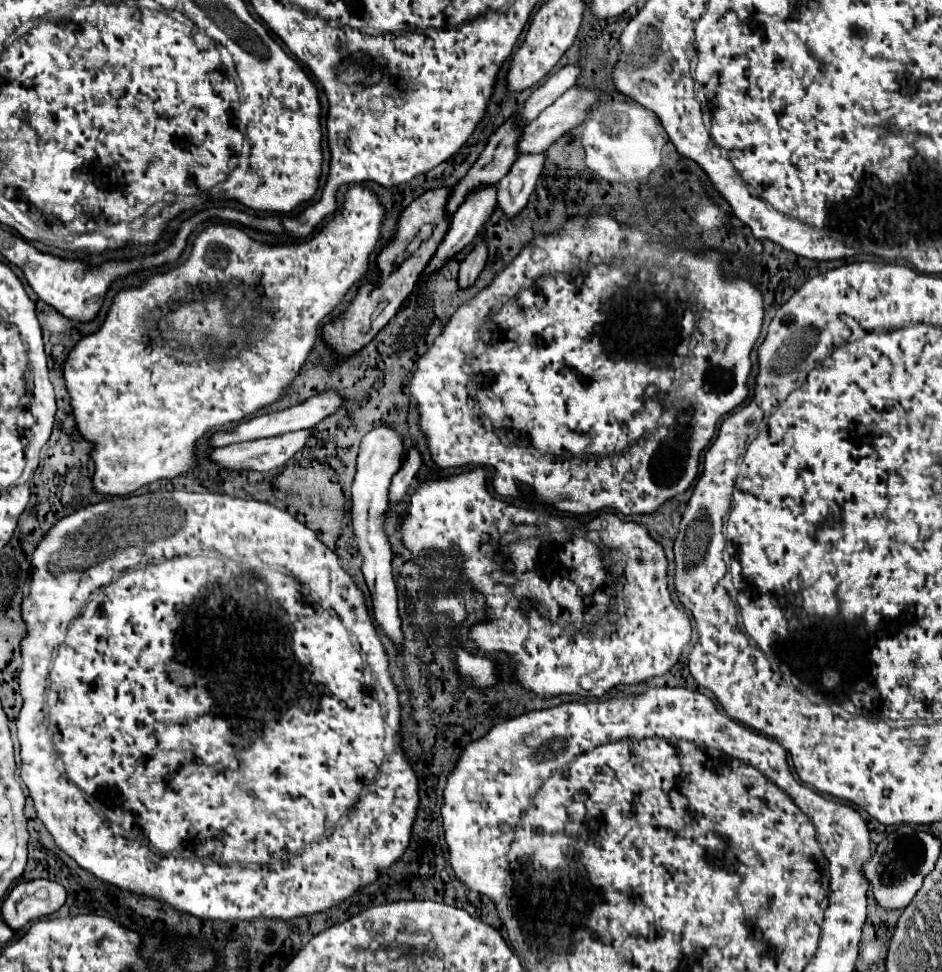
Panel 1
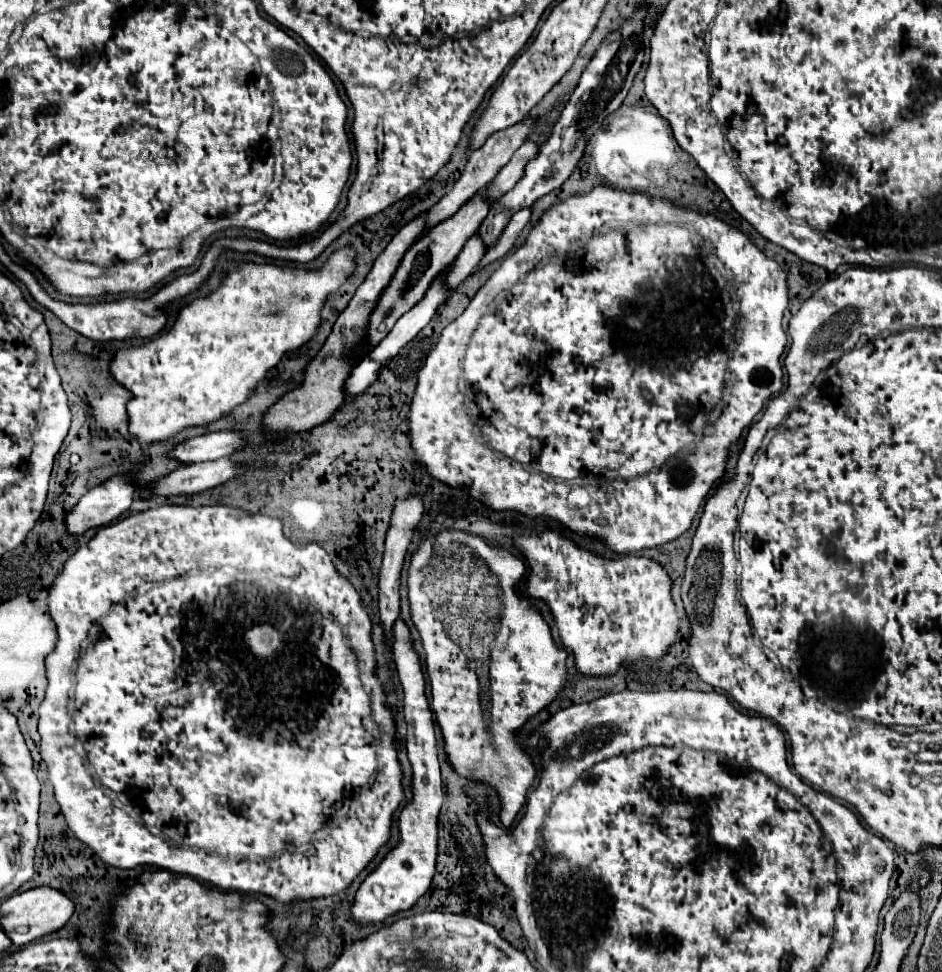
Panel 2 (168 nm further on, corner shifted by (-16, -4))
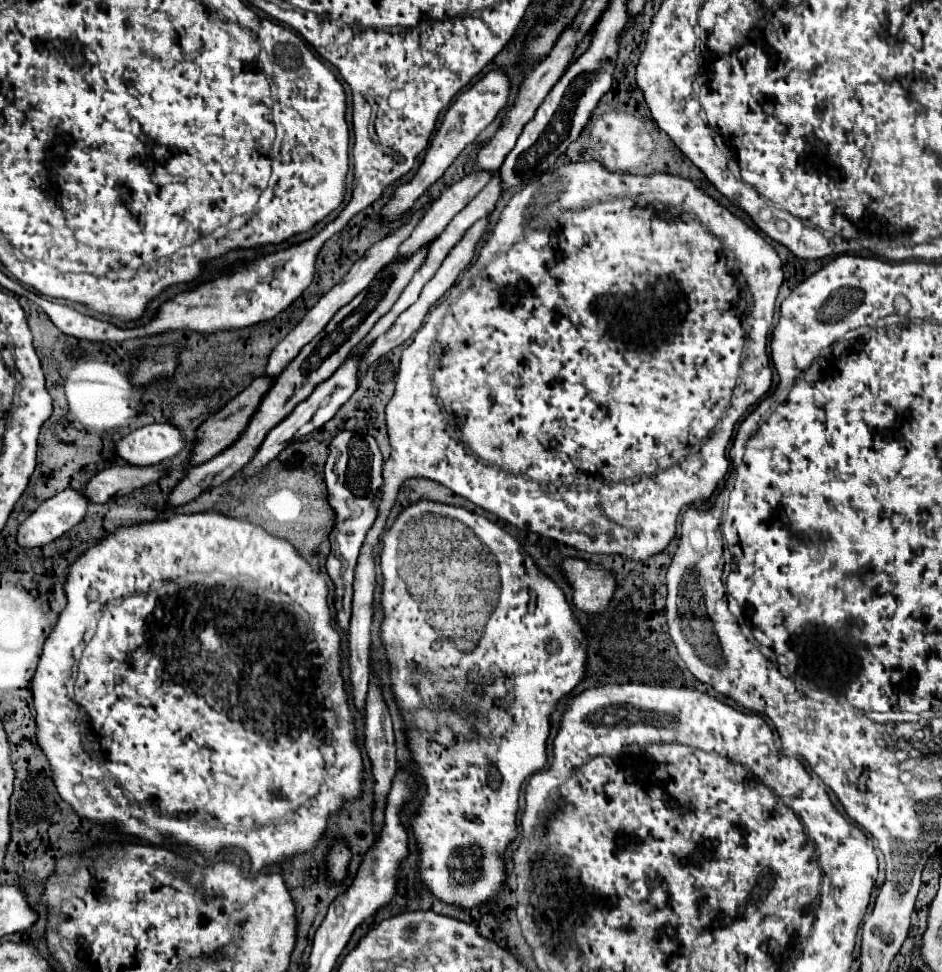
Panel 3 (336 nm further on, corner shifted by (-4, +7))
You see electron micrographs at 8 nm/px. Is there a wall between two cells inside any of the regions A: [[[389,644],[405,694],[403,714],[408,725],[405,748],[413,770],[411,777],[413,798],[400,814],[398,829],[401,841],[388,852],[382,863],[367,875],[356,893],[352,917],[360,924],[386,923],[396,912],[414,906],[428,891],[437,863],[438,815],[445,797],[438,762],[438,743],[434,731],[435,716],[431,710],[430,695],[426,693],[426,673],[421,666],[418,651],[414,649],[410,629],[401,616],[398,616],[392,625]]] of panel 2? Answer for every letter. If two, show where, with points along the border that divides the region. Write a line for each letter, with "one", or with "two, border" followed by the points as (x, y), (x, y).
A: one

